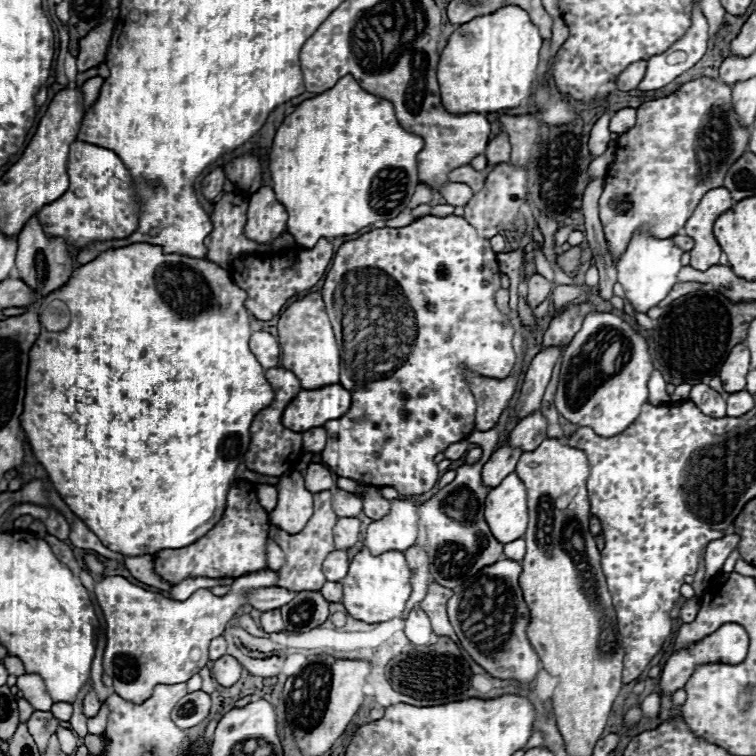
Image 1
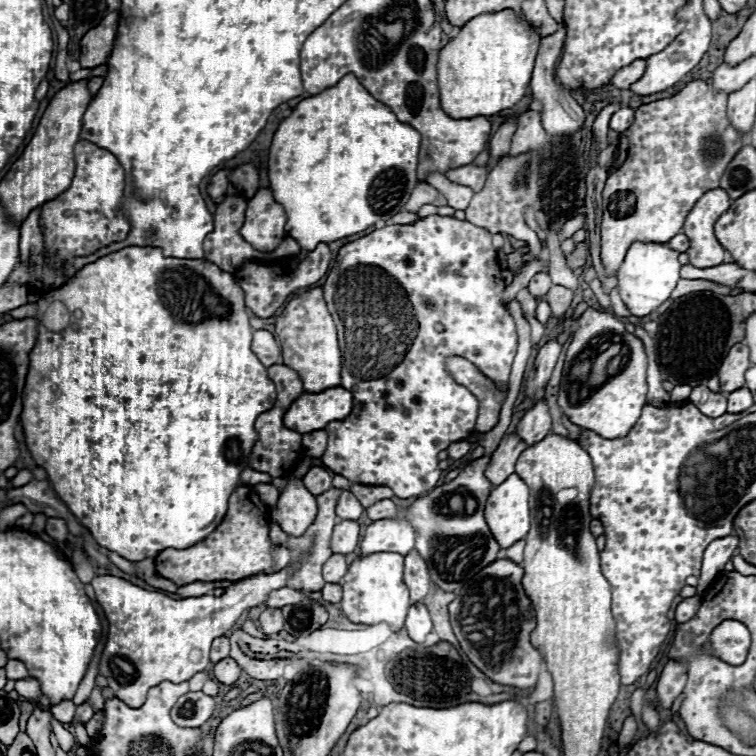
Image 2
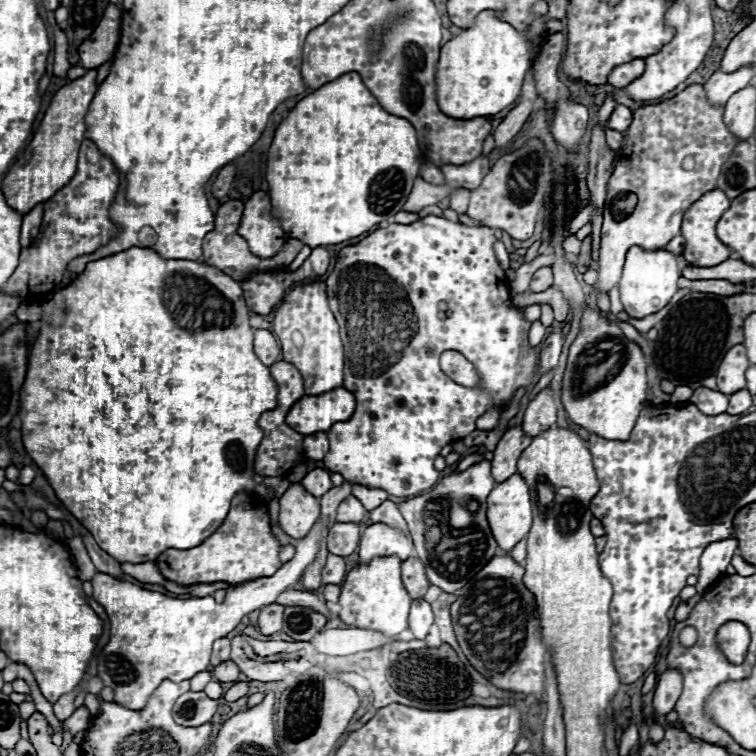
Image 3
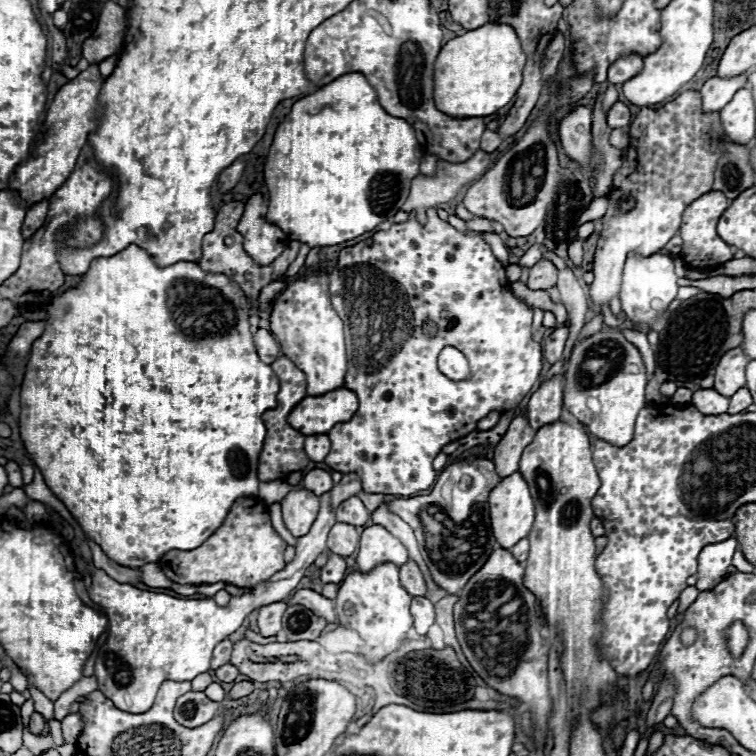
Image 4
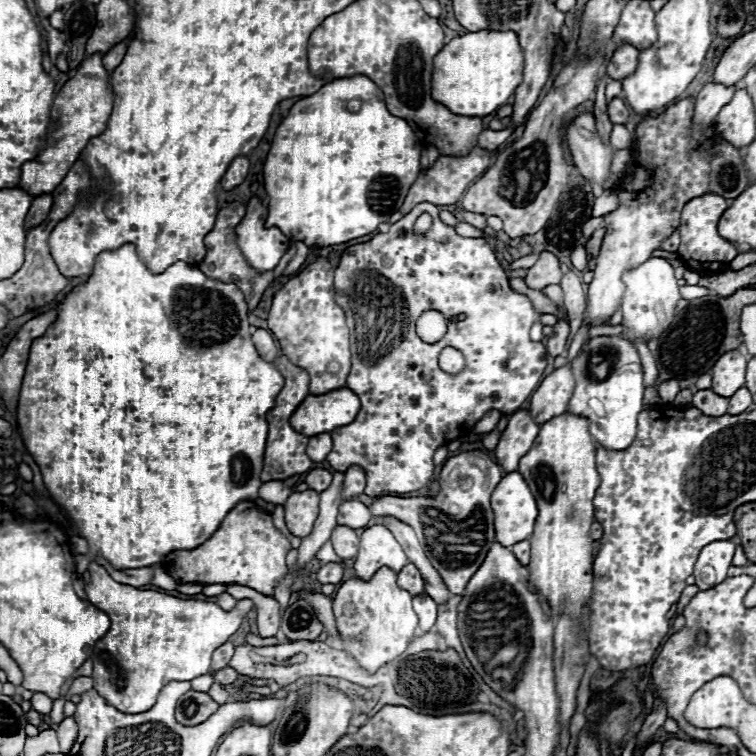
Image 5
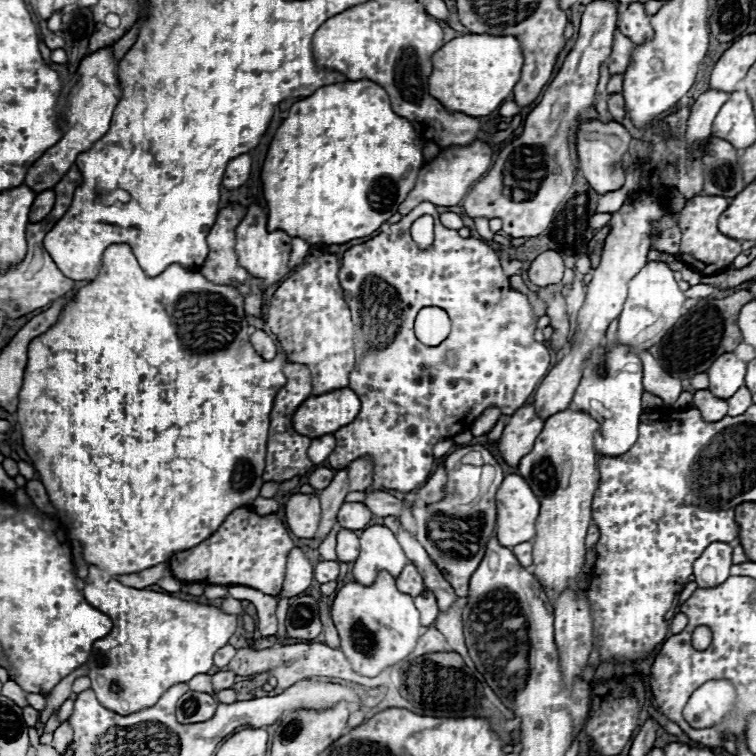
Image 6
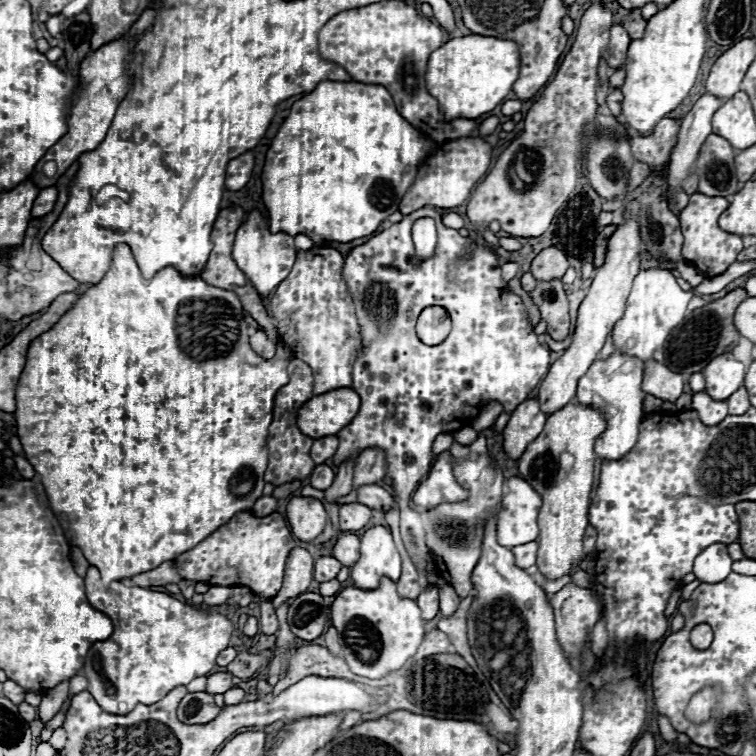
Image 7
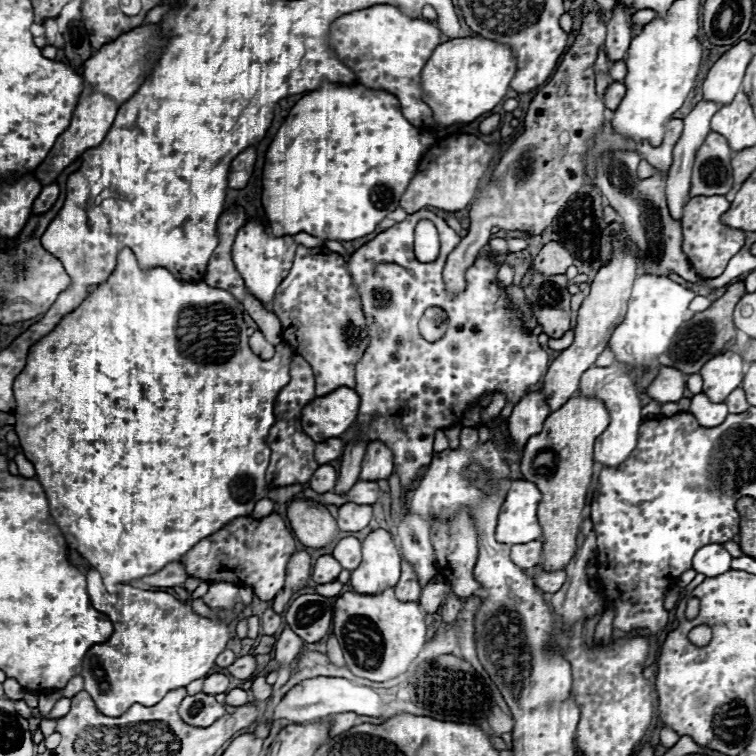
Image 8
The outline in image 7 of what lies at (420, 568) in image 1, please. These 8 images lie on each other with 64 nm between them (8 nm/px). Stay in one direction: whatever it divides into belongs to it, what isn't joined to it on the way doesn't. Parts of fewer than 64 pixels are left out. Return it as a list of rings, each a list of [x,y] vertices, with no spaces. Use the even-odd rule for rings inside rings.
[[[408,554],[402,556],[402,576],[396,582],[396,586],[398,586],[398,594],[402,594],[404,598],[412,598],[412,600],[416,600],[418,594],[424,590],[420,584],[420,576],[418,576],[412,560],[408,558]]]

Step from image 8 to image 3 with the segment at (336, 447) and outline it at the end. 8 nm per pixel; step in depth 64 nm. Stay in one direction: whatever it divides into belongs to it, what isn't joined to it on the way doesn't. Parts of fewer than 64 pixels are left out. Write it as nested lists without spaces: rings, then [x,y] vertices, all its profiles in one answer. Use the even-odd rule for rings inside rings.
[[[326,432],[304,436],[304,450],[306,450],[306,456],[308,456],[308,458],[312,458],[312,460],[322,460],[324,454],[326,454],[326,450],[328,450]]]

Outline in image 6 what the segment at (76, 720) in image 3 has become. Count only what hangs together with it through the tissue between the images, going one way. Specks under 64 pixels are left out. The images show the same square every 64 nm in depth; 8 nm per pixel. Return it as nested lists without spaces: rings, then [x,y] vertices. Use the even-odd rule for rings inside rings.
[[[68,720],[62,722],[62,724],[56,728],[56,732],[54,732],[54,748],[56,748],[60,754],[64,754],[64,752],[68,750],[70,742],[72,742],[72,736],[74,736],[74,732],[72,732],[70,722],[68,722]]]

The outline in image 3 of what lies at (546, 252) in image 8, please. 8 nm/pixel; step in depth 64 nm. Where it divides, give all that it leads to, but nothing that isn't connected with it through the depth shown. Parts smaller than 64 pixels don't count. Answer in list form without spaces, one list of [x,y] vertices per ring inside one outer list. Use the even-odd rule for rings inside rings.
[[[546,266],[546,268],[540,268],[540,270],[534,274],[528,290],[530,290],[530,292],[544,292],[544,290],[548,290],[552,284],[554,284],[554,282],[552,282],[552,270]]]

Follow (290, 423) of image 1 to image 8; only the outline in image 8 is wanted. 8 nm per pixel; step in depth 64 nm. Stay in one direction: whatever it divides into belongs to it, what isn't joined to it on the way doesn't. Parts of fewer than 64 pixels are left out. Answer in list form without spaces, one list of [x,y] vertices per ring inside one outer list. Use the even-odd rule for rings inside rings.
[[[338,388],[322,398],[314,398],[302,408],[302,428],[316,440],[324,442],[326,438],[338,438],[344,434],[358,416],[360,398],[352,388]]]

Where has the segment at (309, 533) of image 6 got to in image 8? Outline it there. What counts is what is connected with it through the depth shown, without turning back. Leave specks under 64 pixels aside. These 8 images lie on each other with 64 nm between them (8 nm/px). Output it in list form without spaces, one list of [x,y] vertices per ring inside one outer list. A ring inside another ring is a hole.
[[[292,500],[288,504],[288,520],[292,532],[304,546],[322,548],[338,534],[336,520],[326,506],[312,500]]]

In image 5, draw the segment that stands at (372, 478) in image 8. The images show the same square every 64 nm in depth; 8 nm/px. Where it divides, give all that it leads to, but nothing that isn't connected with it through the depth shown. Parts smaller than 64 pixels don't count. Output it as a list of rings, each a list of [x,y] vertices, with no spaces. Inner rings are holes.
[[[350,466],[350,470],[344,472],[344,484],[342,484],[342,500],[348,500],[352,496],[358,496],[364,492],[366,486],[366,474],[358,466]]]

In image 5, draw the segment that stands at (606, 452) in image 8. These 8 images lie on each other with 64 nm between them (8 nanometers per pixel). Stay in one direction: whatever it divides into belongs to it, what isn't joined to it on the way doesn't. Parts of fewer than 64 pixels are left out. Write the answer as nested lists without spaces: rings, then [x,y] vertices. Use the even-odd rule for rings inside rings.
[[[596,336],[592,340],[588,340],[582,350],[578,352],[578,356],[572,360],[572,376],[574,376],[574,392],[572,398],[568,402],[568,412],[588,418],[590,422],[590,432],[596,438],[596,442],[604,448],[610,450],[624,450],[628,448],[634,438],[636,438],[636,418],[638,412],[642,412],[642,396],[644,396],[644,382],[642,382],[642,364],[640,364],[640,356],[634,348],[634,344],[622,336]],[[598,364],[608,364],[608,374],[604,380],[598,380],[594,376],[594,366]]]

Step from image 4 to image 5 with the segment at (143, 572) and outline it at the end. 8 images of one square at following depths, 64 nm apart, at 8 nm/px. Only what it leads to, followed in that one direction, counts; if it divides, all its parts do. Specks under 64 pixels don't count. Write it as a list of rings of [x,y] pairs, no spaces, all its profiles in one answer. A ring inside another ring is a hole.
[[[152,564],[150,568],[152,568],[152,572],[154,572],[150,584],[158,586],[158,588],[164,588],[164,590],[176,590],[178,584],[176,584],[176,582],[174,582],[174,580],[160,568],[160,564]]]

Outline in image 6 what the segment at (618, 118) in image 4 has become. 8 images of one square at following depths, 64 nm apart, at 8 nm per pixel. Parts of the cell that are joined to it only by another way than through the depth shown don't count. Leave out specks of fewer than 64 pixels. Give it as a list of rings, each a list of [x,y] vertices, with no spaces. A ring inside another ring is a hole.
[[[612,94],[610,100],[608,100],[608,110],[612,114],[612,118],[616,122],[622,122],[624,116],[626,116],[626,110],[624,110],[624,98],[620,94]]]

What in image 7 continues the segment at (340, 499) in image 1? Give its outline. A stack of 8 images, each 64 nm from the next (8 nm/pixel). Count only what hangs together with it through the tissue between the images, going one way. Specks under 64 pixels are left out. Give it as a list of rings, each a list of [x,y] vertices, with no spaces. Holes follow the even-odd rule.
[[[360,502],[342,504],[340,506],[340,530],[344,532],[360,530],[370,522],[370,516],[372,516],[372,510]]]

